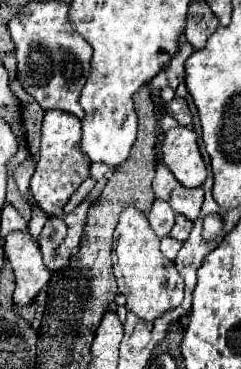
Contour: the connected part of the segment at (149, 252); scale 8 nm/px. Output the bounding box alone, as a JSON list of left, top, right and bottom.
[113,204,183,320]

